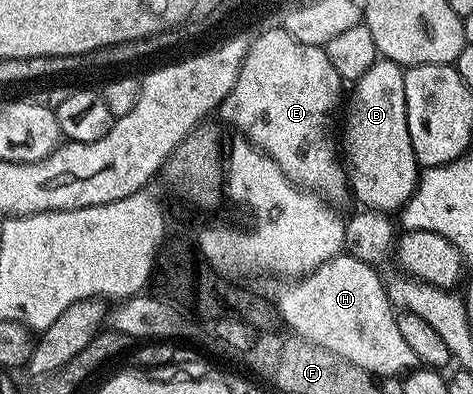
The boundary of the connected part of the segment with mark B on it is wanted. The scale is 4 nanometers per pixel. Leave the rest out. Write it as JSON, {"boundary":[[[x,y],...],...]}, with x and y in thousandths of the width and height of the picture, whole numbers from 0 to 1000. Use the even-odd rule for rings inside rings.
{"boundary":[[[799,147],[780,185],[759,198],[744,223],[746,246],[734,254],[738,287],[729,294],[729,348],[723,343],[717,355],[736,475],[746,475],[763,515],[757,520],[793,538],[837,541],[873,500],[886,464],[882,393],[869,371],[860,320],[856,173]]]}

